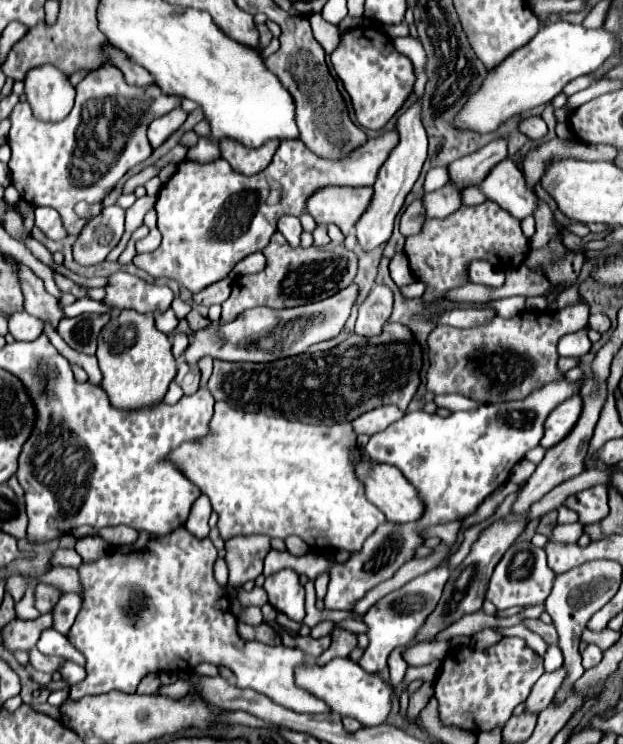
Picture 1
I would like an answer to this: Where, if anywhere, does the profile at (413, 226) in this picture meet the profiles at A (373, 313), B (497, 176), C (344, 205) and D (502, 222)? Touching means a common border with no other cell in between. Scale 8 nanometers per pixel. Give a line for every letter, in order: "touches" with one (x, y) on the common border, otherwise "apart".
A: apart
B: apart
C: apart
D: touches (418, 232)

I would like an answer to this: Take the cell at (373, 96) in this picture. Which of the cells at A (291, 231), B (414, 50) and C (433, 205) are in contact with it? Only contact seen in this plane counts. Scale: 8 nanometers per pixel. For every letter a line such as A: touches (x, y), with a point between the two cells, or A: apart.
A: apart
B: touches (409, 58)
C: apart

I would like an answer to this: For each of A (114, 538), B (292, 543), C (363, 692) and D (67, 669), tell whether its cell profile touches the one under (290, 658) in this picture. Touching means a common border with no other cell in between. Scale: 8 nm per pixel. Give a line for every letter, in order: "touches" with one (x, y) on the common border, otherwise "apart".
A: touches (129, 544)
B: apart
C: touches (307, 690)
D: touches (83, 679)

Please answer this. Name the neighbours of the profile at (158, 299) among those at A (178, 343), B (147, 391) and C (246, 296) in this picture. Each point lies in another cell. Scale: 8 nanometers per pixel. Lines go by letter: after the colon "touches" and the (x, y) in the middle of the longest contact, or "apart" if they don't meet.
A: apart
B: touches (135, 310)
C: apart

